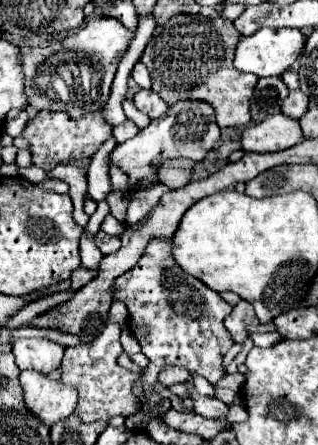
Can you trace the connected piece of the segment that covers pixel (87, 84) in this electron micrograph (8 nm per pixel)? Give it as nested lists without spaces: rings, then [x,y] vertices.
[[[94,18],[76,34],[46,48],[20,48],[20,60],[24,68],[24,92],[28,106],[34,110],[68,112],[72,116],[84,116],[104,110],[110,98],[110,86],[120,62],[120,56],[128,48],[132,34],[116,18]]]

